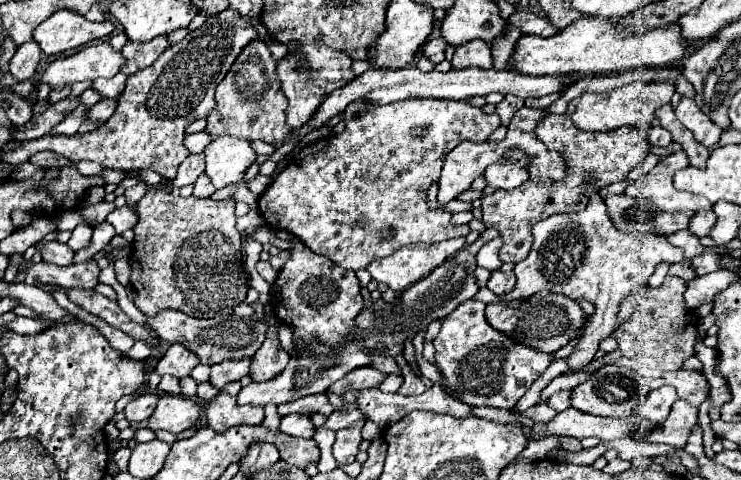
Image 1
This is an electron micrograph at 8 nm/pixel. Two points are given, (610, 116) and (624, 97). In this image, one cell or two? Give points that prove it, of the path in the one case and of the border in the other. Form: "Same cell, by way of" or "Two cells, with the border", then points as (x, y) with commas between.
Same cell, by way of (611, 103)

